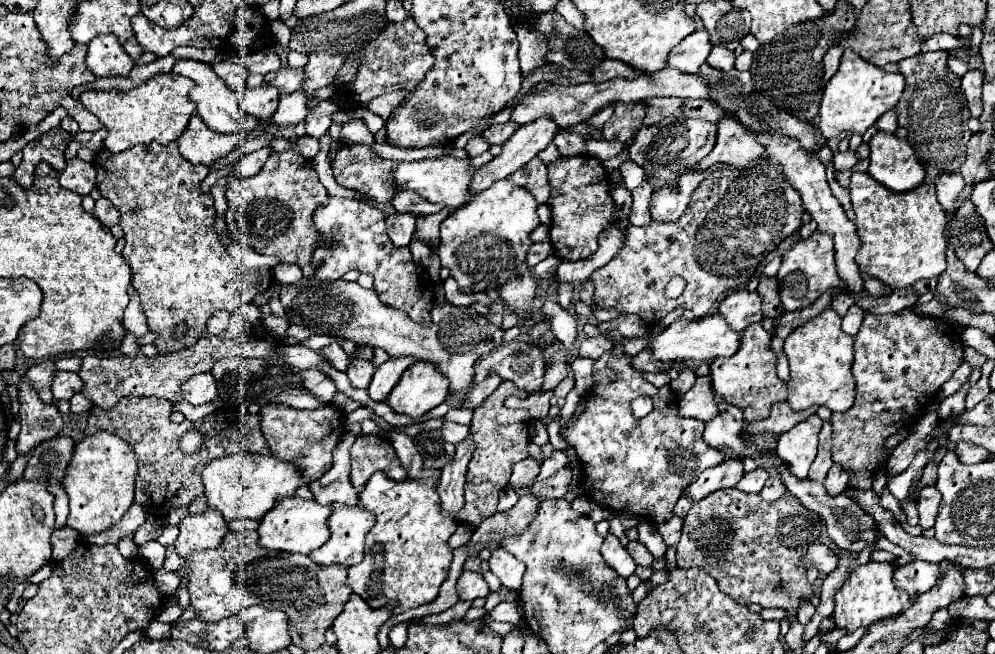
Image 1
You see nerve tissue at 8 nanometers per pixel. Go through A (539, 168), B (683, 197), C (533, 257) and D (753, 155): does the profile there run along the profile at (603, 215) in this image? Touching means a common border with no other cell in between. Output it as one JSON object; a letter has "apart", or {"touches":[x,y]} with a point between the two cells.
{"A":{"touches":[548,184]},"B":"apart","C":{"touches":[552,245]},"D":"apart"}

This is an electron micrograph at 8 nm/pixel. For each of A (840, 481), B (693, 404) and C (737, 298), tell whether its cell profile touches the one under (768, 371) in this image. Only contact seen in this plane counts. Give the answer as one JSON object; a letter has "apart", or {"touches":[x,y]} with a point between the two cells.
{"A":"apart","B":{"touches":[713,388]},"C":{"touches":[751,324]}}

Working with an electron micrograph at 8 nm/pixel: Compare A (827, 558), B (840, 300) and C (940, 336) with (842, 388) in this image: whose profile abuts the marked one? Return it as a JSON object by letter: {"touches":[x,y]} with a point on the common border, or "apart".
{"A":"apart","B":{"touches":[836,312]},"C":{"touches":[854,380]}}

